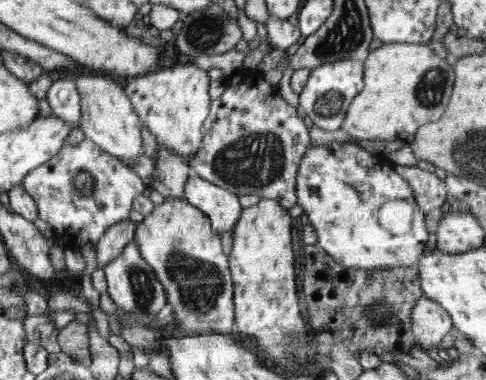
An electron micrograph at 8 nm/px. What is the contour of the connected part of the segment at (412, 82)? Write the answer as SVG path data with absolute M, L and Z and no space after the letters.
M388 43L370 51L363 62L364 87L351 101L340 129L356 139L405 141L417 129L430 121L436 121L446 110L454 83L453 66L436 55L428 44Z

